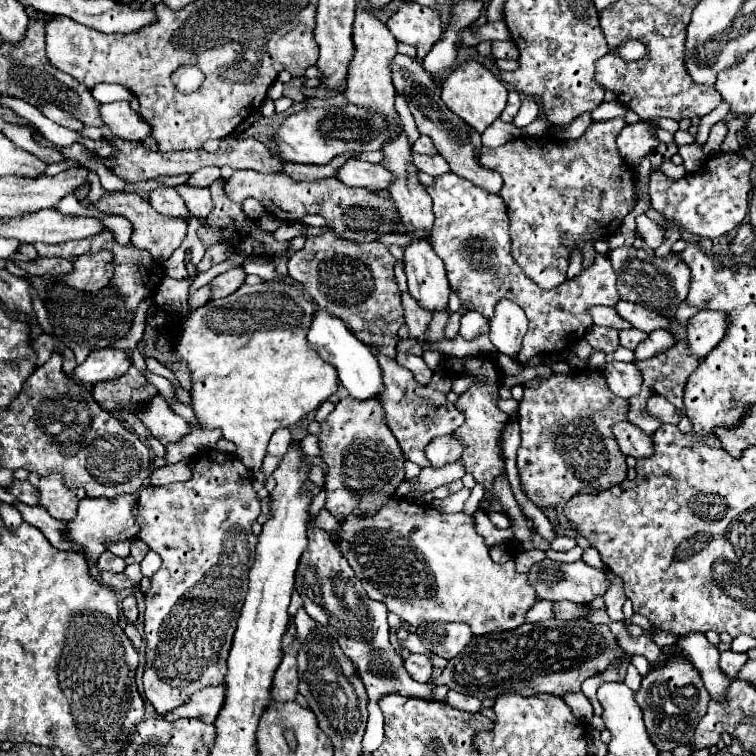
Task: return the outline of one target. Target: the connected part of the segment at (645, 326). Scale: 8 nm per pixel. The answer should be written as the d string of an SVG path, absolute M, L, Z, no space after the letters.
M619 301L615 305L615 311L623 319L627 319L635 329L641 329L645 333L667 327L671 323L669 319L661 319L661 315L657 315L653 311L645 311L645 307L637 307L635 303L629 303L629 301Z

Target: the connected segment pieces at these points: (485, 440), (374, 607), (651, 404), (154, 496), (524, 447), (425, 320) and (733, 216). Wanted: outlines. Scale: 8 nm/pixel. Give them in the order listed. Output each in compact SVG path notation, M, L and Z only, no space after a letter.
M445 355L445 367L451 373L463 373L473 377L471 387L459 395L455 407L465 415L465 423L453 433L453 437L463 445L463 453L459 457L459 463L465 467L467 473L471 473L475 477L475 481L485 485L485 497L481 499L481 509L485 511L499 511L503 513L503 507L499 505L497 499L493 499L489 495L489 487L493 483L493 479L501 473L505 473L505 465L503 465L503 457L501 457L501 447L499 447L499 437L503 431L503 425L509 421L509 415L499 411L497 401L499 397L499 381L501 381L501 369L499 365L489 359L489 357L479 357L479 355L467 355L467 357L457 357L457 355Z
M309 527L309 547L301 555L295 575L295 589L301 595L309 617L321 621L321 625L339 641L343 653L357 665L357 673L369 695L369 705L377 707L379 699L387 693L433 699L435 683L413 681L405 671L403 657L391 645L385 603L373 601L365 595L359 579L355 579L355 571L337 551L337 547L333 547L333 539L317 527Z
M659 395L649 397L647 413L663 423L673 423L673 425L679 423L679 409L673 407L665 397L659 397Z
M207 453L197 459L189 481L145 487L139 495L139 539L163 557L163 565L151 577L151 589L145 593L147 663L143 689L159 715L181 707L193 693L209 685L225 683L227 655L237 627L237 617L247 595L247 573L255 563L257 537L253 535L251 525L261 513L261 505L251 485L251 477L251 471L235 455Z
M575 369L569 375L553 375L551 379L535 379L525 383L523 387L525 387L525 395L519 403L521 447L517 451L517 469L519 469L521 489L529 497L529 501L535 503L539 509L549 509L549 507L555 509L557 521L559 521L555 525L557 537L577 539L579 531L563 515L565 503L573 495L585 489L605 491L627 479L625 455L621 455L617 441L613 439L611 425L625 421L625 411L629 401L609 391L601 371L587 371L587 369Z
M409 291L401 293L401 299L403 299L405 323L407 323L407 327L409 327L409 337L425 341L425 327L429 325L433 313L427 311L427 309L423 309L423 307L411 297Z
M717 153L695 173L687 173L685 177L673 181L661 171L651 173L649 193L651 207L659 211L669 225L677 225L687 233L699 237L717 239L731 229L739 227L749 211L749 161L741 159L737 153Z

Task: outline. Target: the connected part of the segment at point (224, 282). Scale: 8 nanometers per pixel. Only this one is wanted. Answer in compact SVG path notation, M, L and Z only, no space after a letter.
M235 267L235 269L227 271L227 273L217 275L217 277L209 283L211 295L213 295L211 299L223 299L223 297L235 293L235 291L243 285L243 281L245 281L245 271L243 271L243 267Z

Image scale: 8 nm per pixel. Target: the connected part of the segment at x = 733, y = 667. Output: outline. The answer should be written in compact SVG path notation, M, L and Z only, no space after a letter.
M723 651L721 653L721 669L729 675L729 679L735 679L739 669L745 665L747 653L735 653L735 651Z

